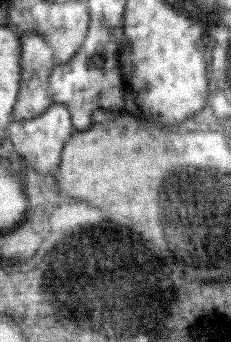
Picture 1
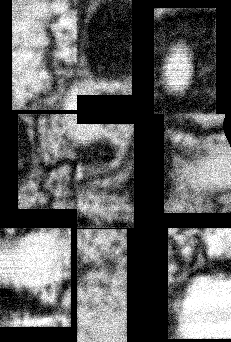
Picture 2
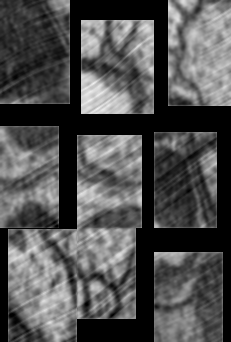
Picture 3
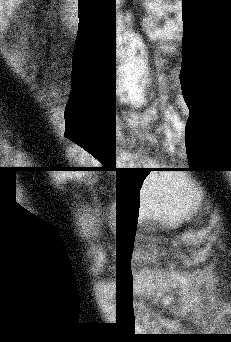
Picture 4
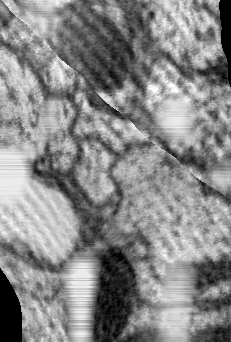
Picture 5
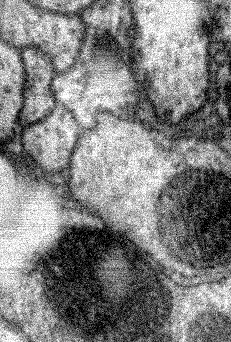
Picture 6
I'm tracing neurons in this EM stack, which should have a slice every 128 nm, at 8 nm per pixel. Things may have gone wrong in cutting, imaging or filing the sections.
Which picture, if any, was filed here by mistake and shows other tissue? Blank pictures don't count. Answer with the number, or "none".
none

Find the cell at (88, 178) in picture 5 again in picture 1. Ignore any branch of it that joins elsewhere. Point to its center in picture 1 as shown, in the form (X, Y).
(40, 142)

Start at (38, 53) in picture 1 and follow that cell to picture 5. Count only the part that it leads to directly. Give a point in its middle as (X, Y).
(63, 149)

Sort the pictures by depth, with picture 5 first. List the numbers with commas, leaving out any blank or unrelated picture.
5, 2, 3, 4, 6, 1

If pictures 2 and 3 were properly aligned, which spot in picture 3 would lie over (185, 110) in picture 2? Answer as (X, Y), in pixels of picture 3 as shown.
(1, 85)

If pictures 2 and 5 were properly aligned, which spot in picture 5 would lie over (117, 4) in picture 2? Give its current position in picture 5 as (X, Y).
(86, 12)

